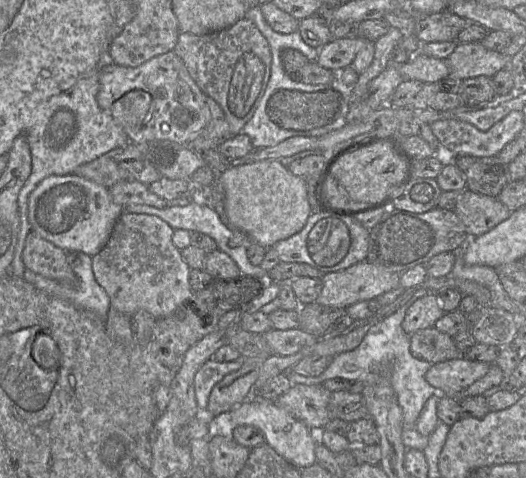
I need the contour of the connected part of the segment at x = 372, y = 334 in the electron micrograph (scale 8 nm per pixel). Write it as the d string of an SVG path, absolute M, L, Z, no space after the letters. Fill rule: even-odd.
M416 288L413 296L394 313L373 325L360 345L352 351L336 355L327 369L316 377L307 377L288 371L285 373L292 385L321 385L328 379L345 379L349 381L375 382L386 373L401 407L404 426L414 427L420 434L429 436L439 424L437 404L439 393L425 379L425 374L432 364L416 359L410 353L410 339L402 328L406 311L422 296L430 292L423 288Z

